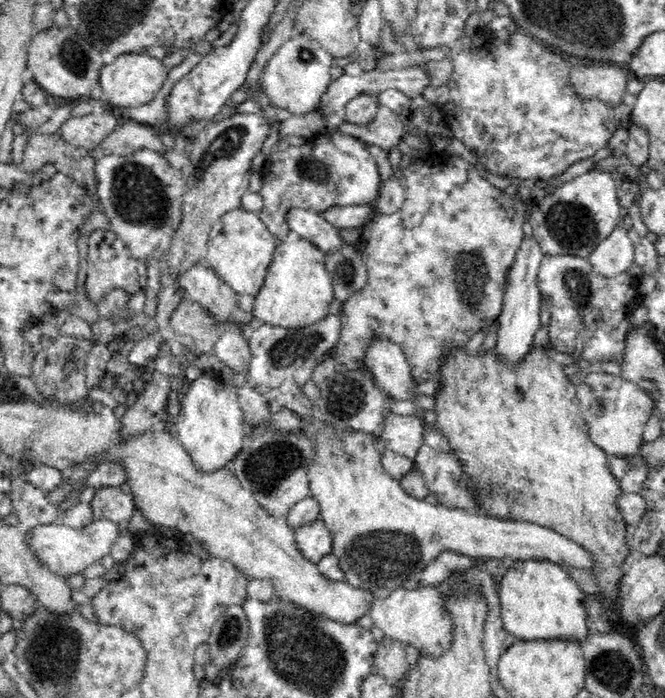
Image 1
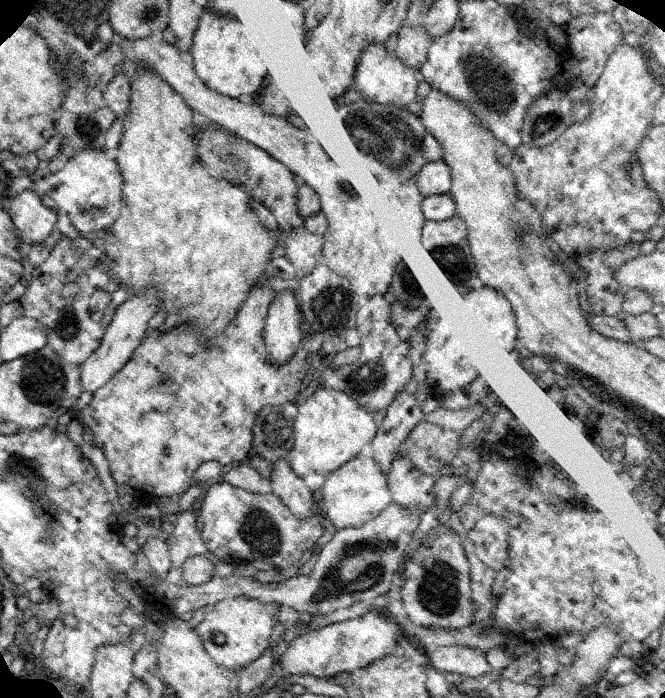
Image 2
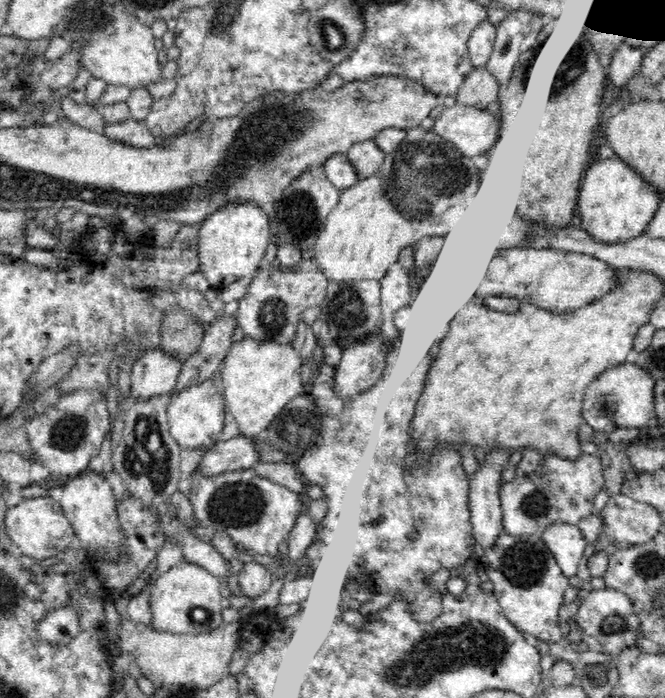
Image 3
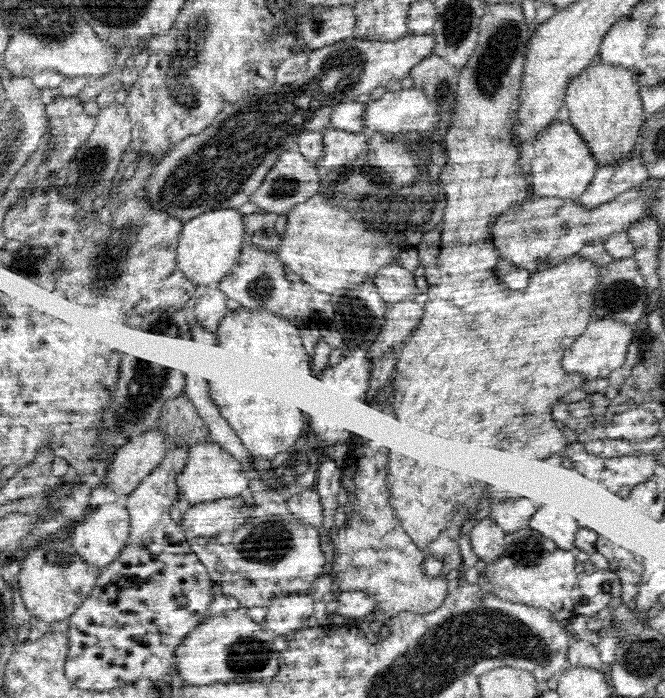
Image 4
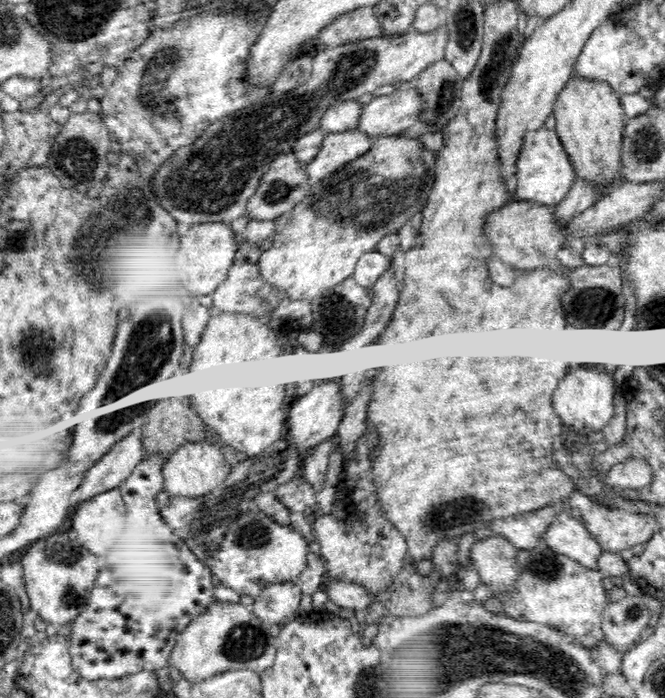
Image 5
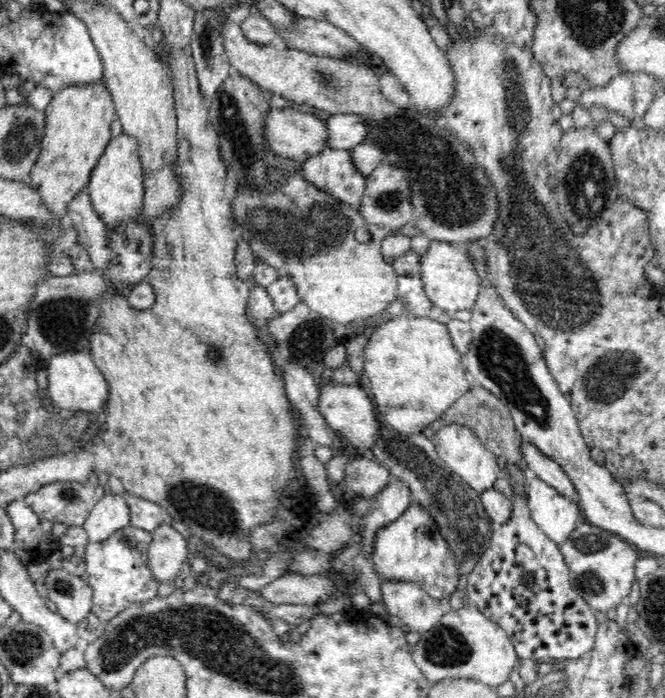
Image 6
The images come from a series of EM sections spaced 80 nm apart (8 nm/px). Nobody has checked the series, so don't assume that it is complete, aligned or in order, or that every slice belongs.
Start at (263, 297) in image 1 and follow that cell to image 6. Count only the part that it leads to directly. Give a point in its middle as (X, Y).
(413, 365)

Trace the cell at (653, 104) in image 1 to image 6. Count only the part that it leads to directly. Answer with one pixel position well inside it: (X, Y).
(87, 697)

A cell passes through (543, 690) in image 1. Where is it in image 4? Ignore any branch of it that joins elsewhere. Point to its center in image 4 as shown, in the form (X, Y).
(605, 103)

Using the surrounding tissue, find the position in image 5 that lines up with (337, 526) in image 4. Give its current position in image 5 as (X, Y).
(327, 516)

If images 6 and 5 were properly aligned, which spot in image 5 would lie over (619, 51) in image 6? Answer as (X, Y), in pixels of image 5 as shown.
(38, 49)

